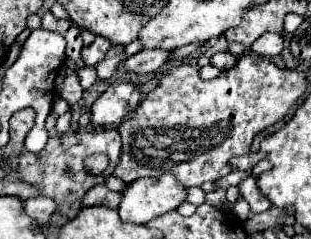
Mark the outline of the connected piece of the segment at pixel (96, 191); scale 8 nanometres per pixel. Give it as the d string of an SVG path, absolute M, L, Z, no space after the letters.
M95 185L91 187L85 197L83 197L83 207L93 207L93 205L105 205L111 209L117 209L117 201L119 201L119 193L117 191L109 191L105 185Z

